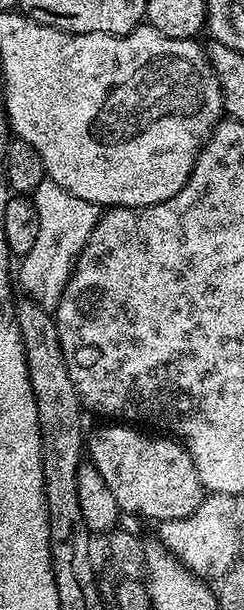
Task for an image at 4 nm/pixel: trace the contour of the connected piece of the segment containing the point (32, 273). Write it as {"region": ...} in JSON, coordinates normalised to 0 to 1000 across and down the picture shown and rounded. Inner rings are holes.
{"region":[[[189,290],[127,316],[143,349],[160,349],[160,389],[127,415],[82,420],[86,464],[115,482],[189,505],[234,502],[254,477],[283,466],[291,433],[307,420],[344,408],[389,369],[422,351],[422,343],[373,330],[340,330],[340,323],[307,323],[307,316],[275,316],[258,303],[225,303],[225,297]]]}

